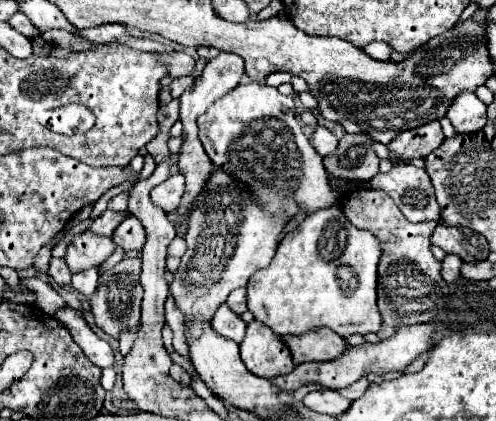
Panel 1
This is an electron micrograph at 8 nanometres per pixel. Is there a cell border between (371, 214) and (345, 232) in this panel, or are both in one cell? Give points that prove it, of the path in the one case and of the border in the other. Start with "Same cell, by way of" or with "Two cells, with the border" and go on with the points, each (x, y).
Two cells, with the border (341, 204), (349, 222), (352, 222), (359, 228), (372, 232), (381, 241), (383, 253), (378, 265), (377, 306)

